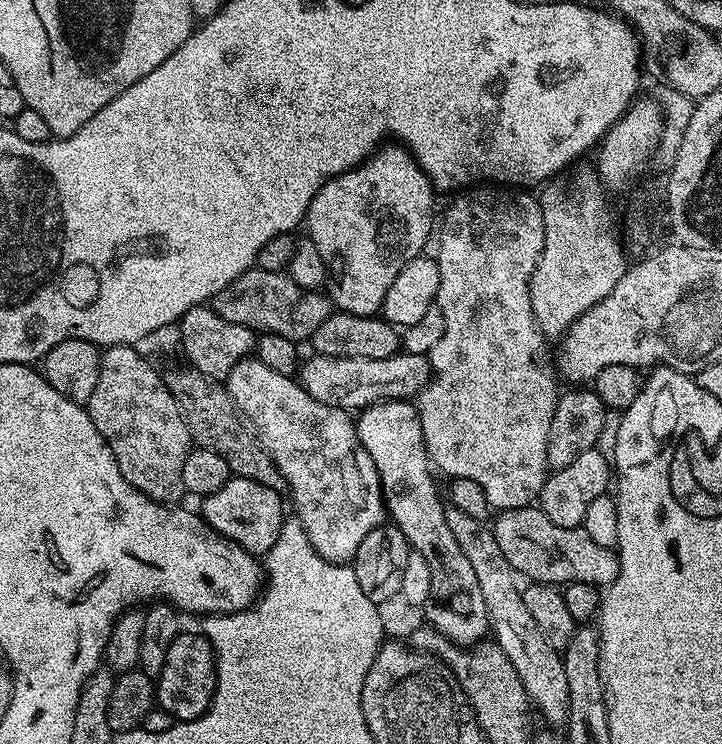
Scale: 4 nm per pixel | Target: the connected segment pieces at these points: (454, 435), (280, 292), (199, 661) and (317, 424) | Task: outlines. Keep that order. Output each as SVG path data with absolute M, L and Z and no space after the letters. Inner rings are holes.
M476 186L457 195L453 199L457 200L445 212L443 209L442 223L440 224L442 250L435 258L441 282L438 284L434 304L435 307L442 310L442 318L446 318L446 330L442 334L442 338L438 338L438 346L434 346L431 352L427 353L428 362L432 365L432 378L428 385L420 391L418 397L424 444L427 448L429 461L435 467L437 464L448 475L448 478L471 478L473 482L478 482L478 486L482 486L482 490L486 490L488 506L492 510L529 507L539 497L542 486L550 475L548 459L546 458L546 442L550 438L550 422L554 418L558 387L556 388L557 377L551 371L548 373L540 365L540 355L544 352L546 337L536 324L534 310L530 306L530 278L534 274L536 263L544 249L544 219L539 199L532 195L531 191L517 190L507 186Z
M255 266L234 278L230 286L218 290L218 294L212 296L210 306L218 318L226 318L226 322L246 326L257 334L269 332L295 342L311 341L314 330L318 330L334 310L331 299L323 291L298 286L287 271L271 272Z
M188 630L181 631L179 636L175 636L170 642L170 650L166 650L166 662L162 662L162 670L154 680L156 686L156 704L162 710L166 710L172 715L173 721L183 722L186 720L196 720L212 704L212 695L216 689L216 656L212 652L212 647L208 639L202 634L196 636Z
M257 358L238 362L238 366L230 370L226 387L229 398L236 404L236 411L254 429L261 448L266 450L266 454L280 471L286 492L292 495L290 508L291 511L292 508L296 511L293 512L294 519L302 526L302 530L306 530L310 546L314 546L319 556L335 564L355 561L358 546L362 546L362 538L366 538L370 530L374 530L386 520L379 472L375 468L374 459L360 444L357 421L345 409L326 406L326 402L310 398L301 387L299 379L278 373Z

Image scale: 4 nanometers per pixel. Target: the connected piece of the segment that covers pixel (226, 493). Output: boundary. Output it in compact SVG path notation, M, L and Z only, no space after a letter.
M232 476L222 486L222 490L214 490L214 494L203 497L198 511L204 521L219 536L225 536L238 546L253 554L267 554L270 546L278 542L278 534L286 519L286 504L280 501L281 493L270 486L262 486L262 482Z

